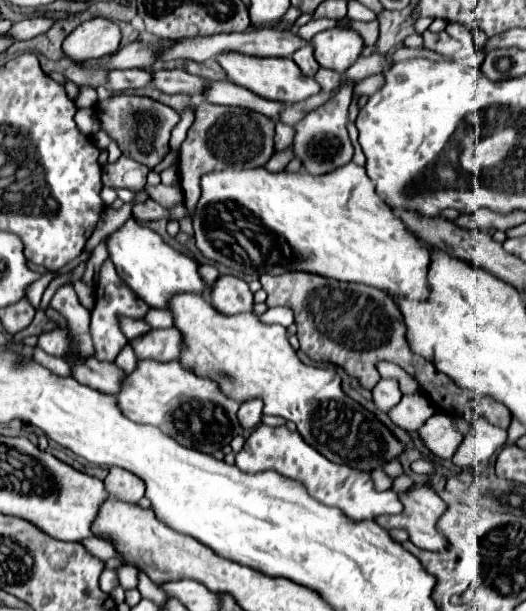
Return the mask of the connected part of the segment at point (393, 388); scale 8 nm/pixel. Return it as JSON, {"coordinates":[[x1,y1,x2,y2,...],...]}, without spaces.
{"coordinates":[[380,380,372,390,372,400,376,408,382,412,388,412,390,408,394,408,400,402,400,398,402,394,396,380]]}

